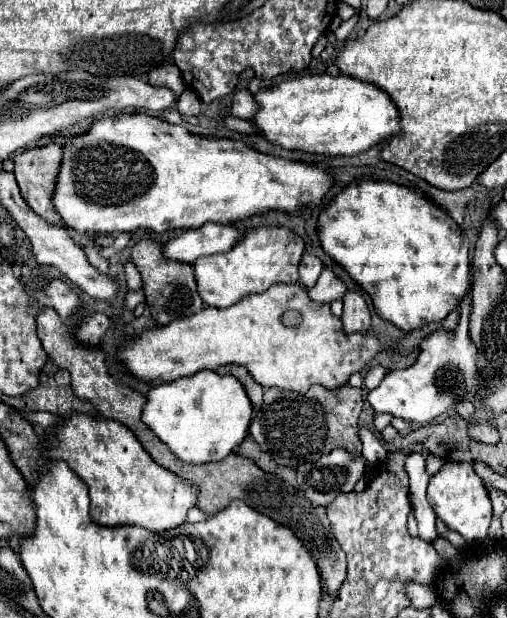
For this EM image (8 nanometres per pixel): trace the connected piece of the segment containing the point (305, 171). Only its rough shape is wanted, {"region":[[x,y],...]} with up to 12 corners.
{"region":[[149,114],[65,146],[77,232],[317,206],[333,176]]}

